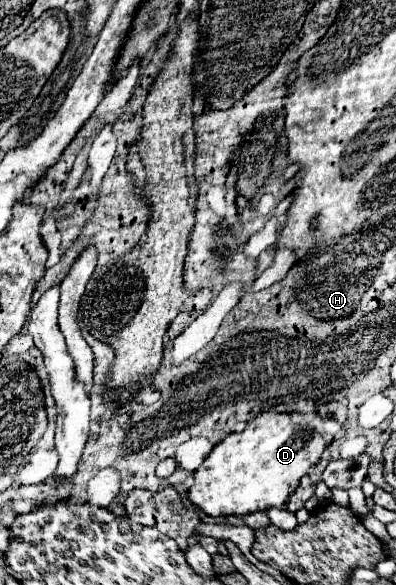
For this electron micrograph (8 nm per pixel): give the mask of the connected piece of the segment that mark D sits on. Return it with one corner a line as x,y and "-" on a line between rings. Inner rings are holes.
266,411
252,419
244,431
230,433
218,443
194,473
188,499
206,515
246,515
266,509
284,509
288,495
300,479
320,461
322,451
340,435
344,423
312,413

